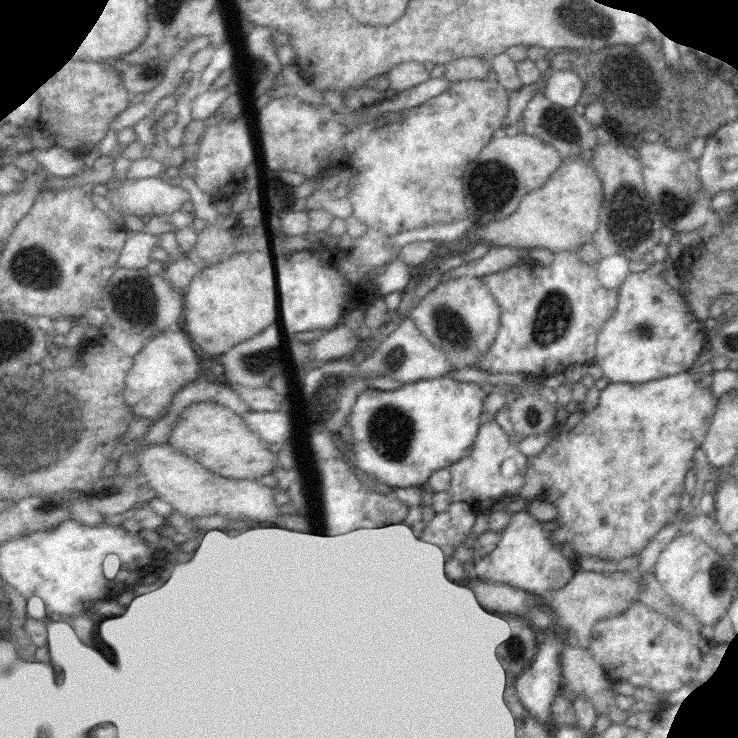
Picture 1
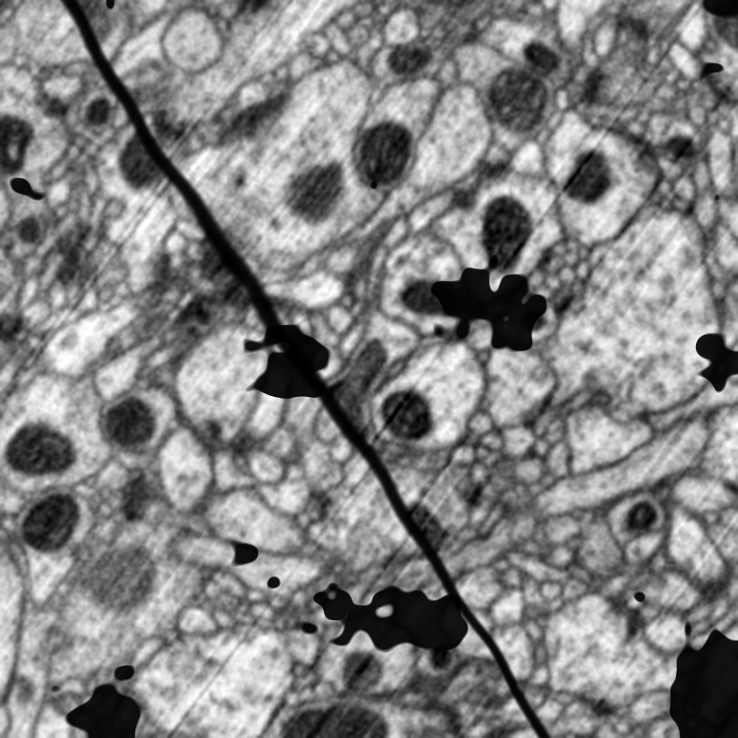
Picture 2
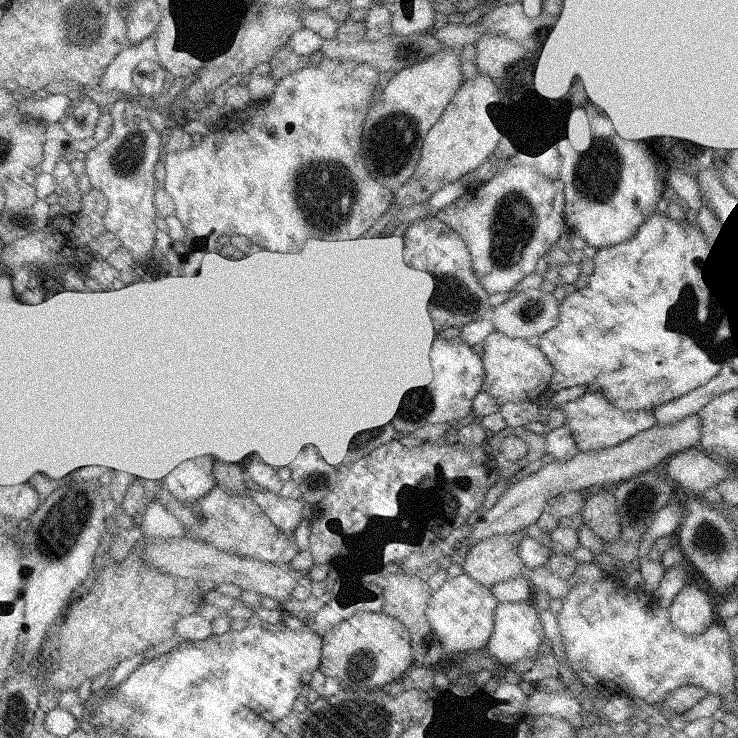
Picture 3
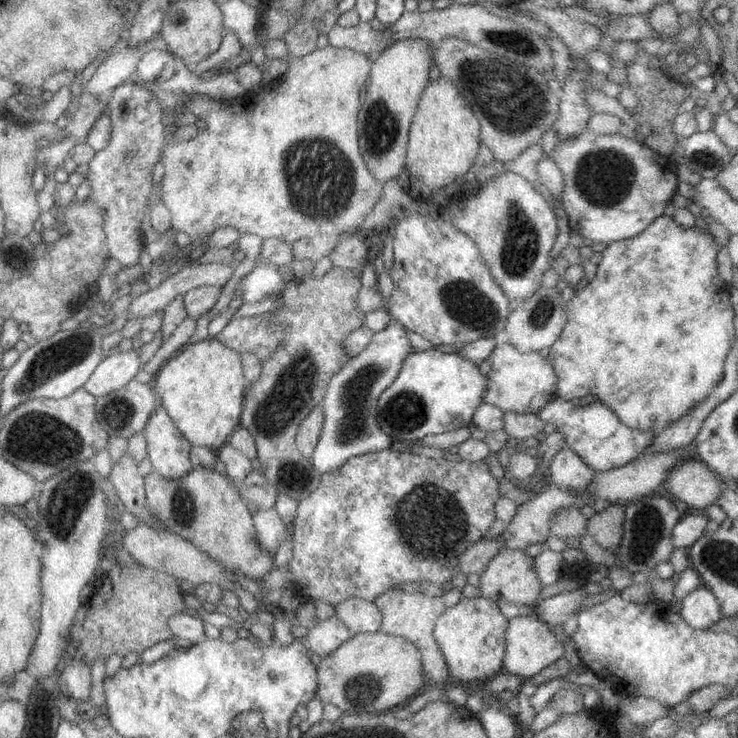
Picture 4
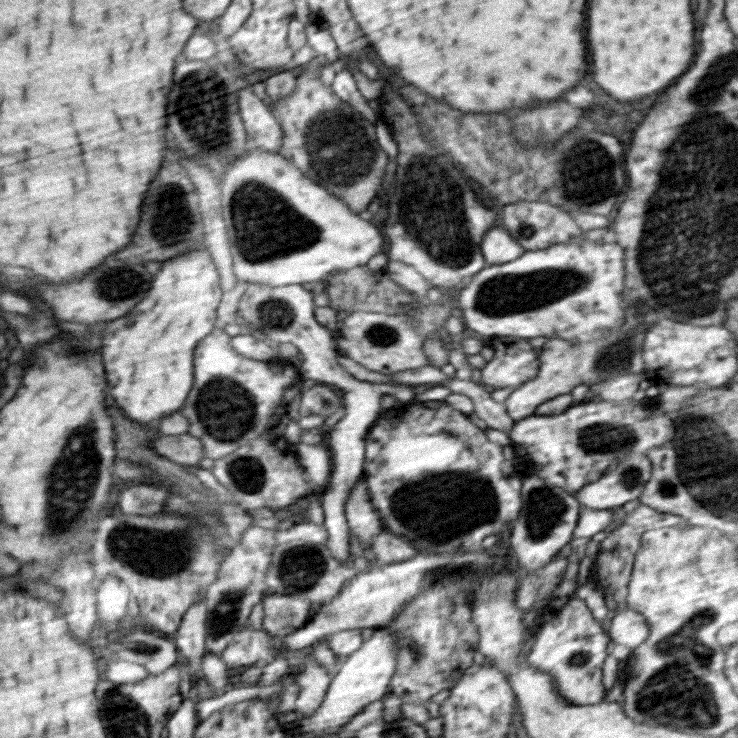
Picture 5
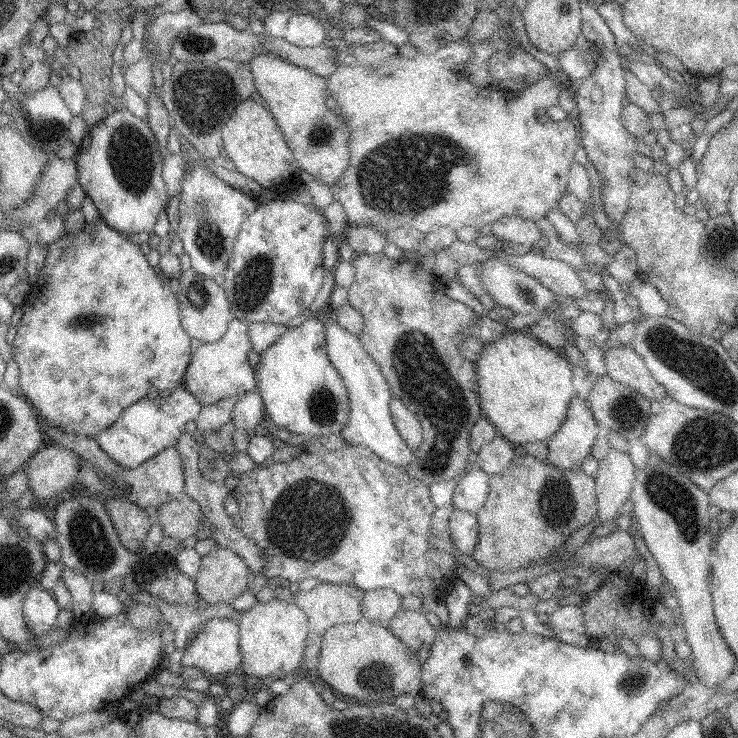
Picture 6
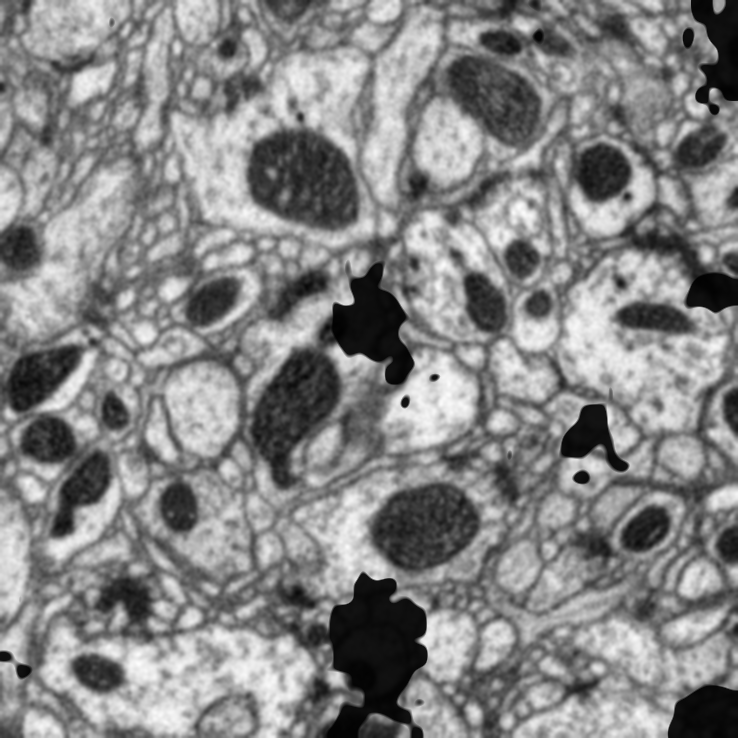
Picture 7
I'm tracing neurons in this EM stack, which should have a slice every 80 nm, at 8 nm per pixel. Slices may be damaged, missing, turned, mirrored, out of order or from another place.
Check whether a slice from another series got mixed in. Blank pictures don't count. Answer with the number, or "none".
5

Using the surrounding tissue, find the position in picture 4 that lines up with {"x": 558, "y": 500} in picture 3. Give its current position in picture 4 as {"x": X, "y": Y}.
{"x": 566, "y": 521}

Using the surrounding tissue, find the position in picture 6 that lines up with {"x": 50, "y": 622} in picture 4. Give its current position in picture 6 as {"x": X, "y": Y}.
{"x": 705, "y": 624}

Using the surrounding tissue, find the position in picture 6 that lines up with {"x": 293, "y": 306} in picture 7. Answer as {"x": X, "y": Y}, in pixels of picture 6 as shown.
{"x": 430, "y": 284}

